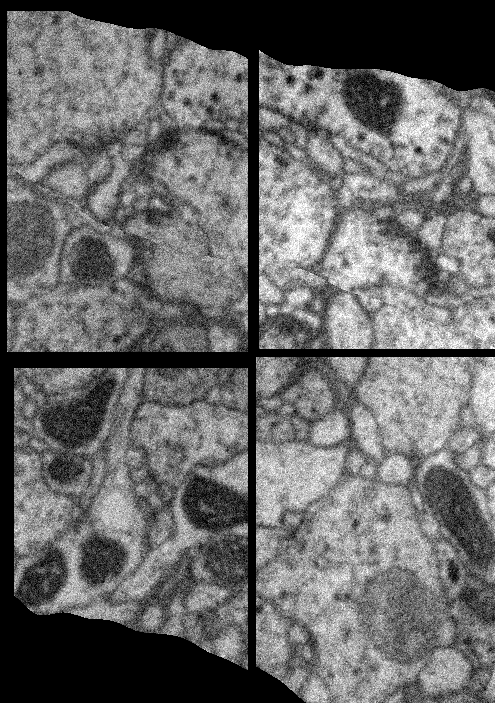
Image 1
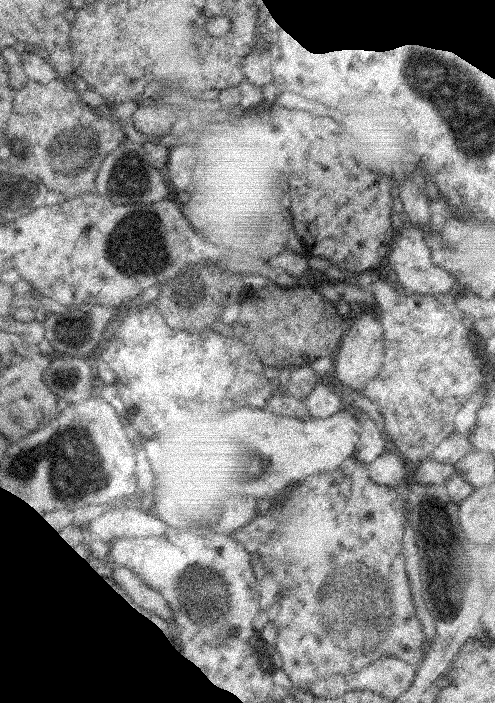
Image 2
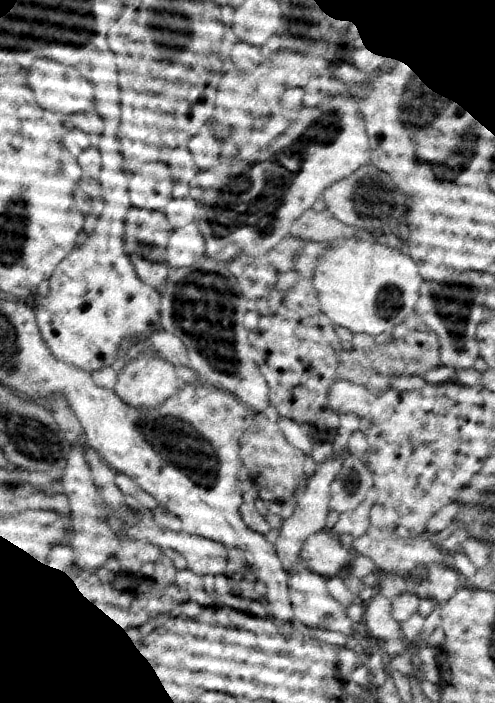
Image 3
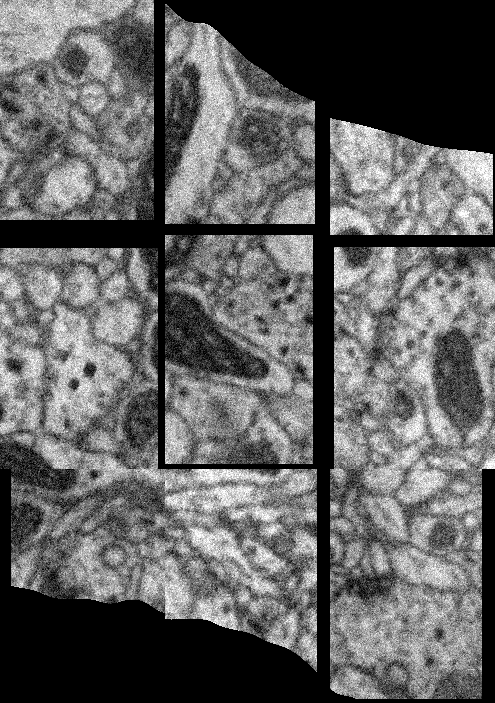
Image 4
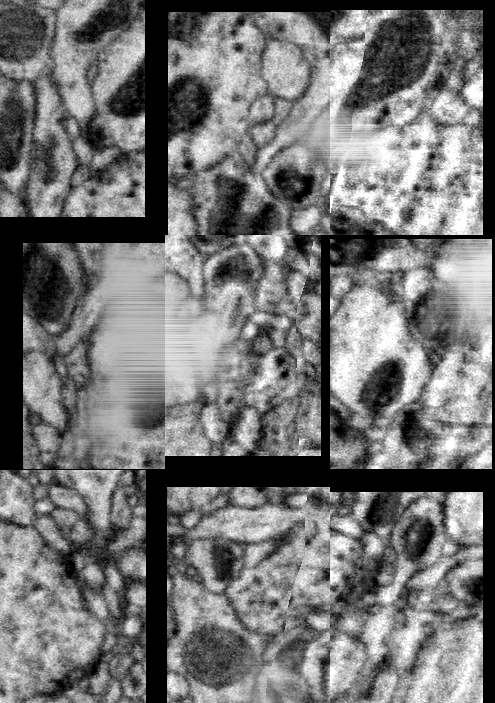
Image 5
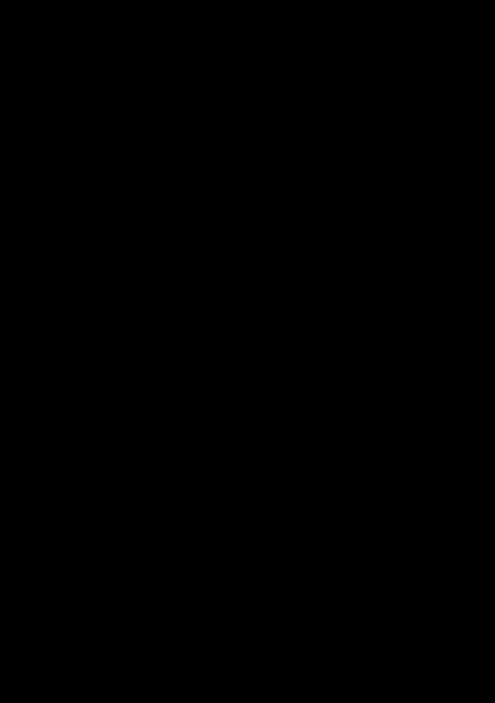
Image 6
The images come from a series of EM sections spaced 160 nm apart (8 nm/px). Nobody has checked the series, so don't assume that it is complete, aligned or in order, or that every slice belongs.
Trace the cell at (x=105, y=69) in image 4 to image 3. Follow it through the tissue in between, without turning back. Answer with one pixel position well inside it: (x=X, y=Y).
(x=258, y=19)

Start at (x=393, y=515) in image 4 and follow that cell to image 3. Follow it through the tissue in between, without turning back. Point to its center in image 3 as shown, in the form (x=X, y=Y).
(x=310, y=514)

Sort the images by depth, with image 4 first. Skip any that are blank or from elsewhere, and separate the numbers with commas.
4, 3, 5, 1, 2

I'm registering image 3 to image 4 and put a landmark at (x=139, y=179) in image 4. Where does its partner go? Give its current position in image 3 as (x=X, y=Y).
(x=245, y=167)

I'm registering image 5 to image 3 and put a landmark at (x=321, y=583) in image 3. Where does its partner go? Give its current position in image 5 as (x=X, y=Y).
(x=124, y=585)

